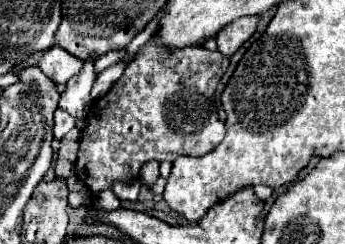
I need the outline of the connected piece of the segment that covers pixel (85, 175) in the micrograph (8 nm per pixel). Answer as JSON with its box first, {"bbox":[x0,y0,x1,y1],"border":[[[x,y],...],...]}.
{"bbox":[77,33,229,193],"border":[[[155,33],[141,51],[125,65],[123,75],[103,97],[95,99],[89,109],[85,129],[81,131],[79,157],[77,157],[77,175],[91,189],[99,193],[111,189],[113,181],[135,181],[139,169],[145,161],[169,161],[173,163],[181,155],[205,155],[225,137],[225,125],[217,119],[215,107],[215,89],[229,59],[219,51],[209,51],[201,45],[189,45],[185,49],[163,49],[159,33]]]}

